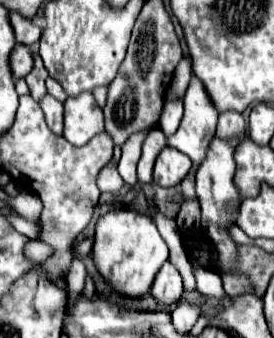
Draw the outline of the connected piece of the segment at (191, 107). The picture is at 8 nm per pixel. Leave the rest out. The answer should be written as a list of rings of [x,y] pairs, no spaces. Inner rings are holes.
[[[192,76],[190,86],[184,94],[184,118],[176,134],[168,138],[168,146],[178,148],[182,154],[186,154],[192,160],[190,176],[198,172],[198,166],[202,166],[206,158],[206,150],[212,138],[216,136],[216,122],[218,122],[218,112],[214,104],[210,102],[198,78]]]

